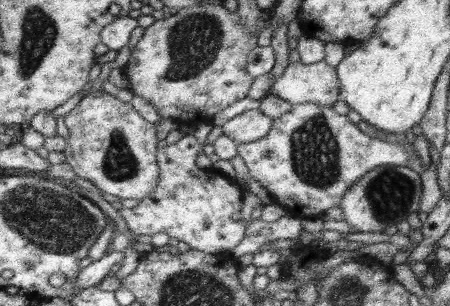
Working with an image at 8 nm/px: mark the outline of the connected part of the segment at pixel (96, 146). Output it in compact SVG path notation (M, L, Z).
M89 92L63 118L67 126L67 146L61 152L75 176L89 180L101 192L121 200L143 200L159 182L155 164L155 130L127 102L115 100L107 92Z

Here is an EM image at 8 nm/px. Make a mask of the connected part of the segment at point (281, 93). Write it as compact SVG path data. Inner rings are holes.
M323 60L313 64L293 62L289 64L277 80L273 80L273 86L269 90L271 96L277 96L285 102L293 104L327 104L333 106L333 102L339 98L341 84L337 78L337 72L333 66L327 66Z

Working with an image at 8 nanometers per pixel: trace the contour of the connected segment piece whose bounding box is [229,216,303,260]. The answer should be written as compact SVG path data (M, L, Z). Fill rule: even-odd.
M281 216L275 222L265 222L265 220L251 220L247 224L243 242L233 248L229 254L237 260L243 254L255 254L259 250L259 246L273 242L273 240L291 240L297 238L299 232L303 230L303 226L299 226L299 218L295 216Z

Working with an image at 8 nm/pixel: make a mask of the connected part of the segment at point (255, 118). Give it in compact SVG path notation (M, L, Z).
M245 110L243 114L227 120L223 128L223 136L235 140L237 144L251 144L263 140L273 126L273 118L265 116L259 110Z

